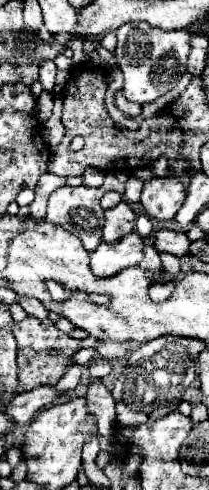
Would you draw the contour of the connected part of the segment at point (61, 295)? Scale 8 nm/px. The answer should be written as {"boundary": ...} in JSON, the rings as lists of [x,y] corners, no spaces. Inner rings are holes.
{"boundary":[[[46,282],[46,288],[48,288],[52,300],[56,300],[56,302],[68,300],[72,296],[72,292],[70,290],[64,290],[64,286],[60,286],[58,282]]]}

